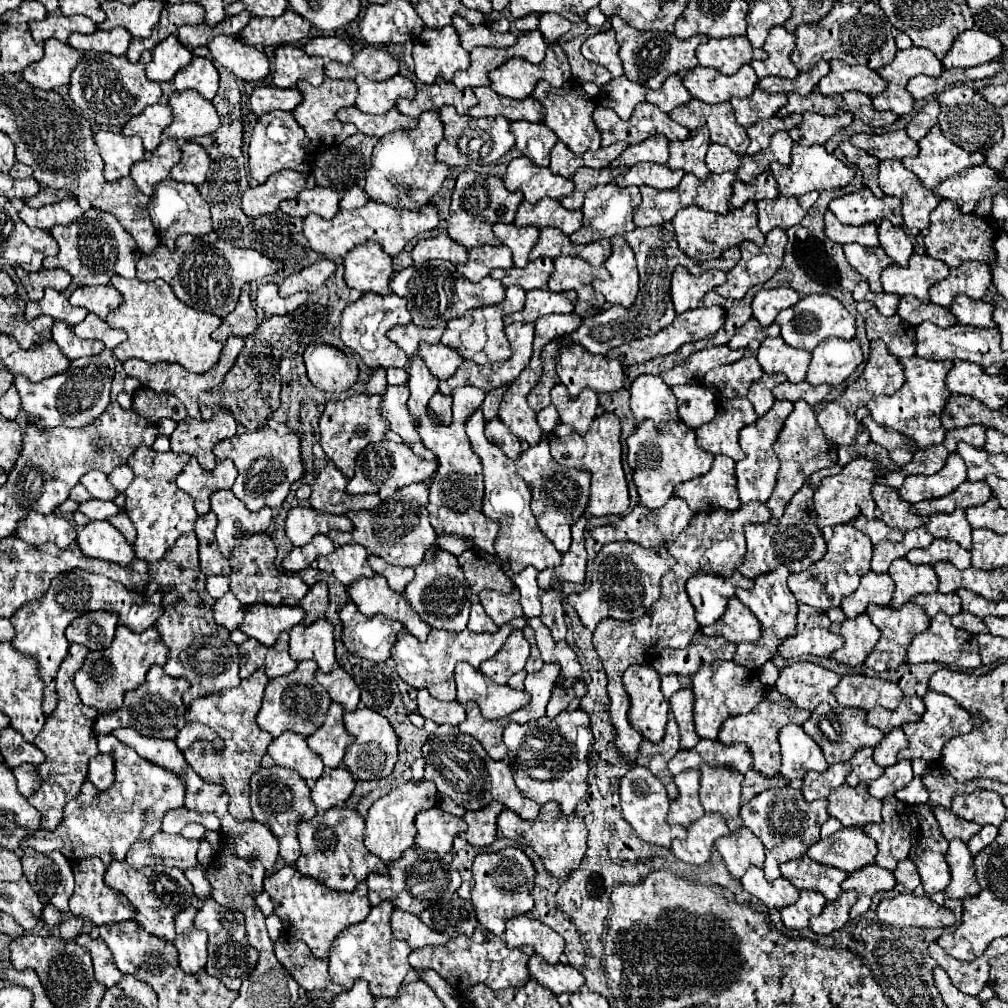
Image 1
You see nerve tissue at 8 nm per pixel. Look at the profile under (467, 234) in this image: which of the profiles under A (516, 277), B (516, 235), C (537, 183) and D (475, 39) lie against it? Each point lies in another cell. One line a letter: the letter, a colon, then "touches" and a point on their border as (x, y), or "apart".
A: apart
B: touches (494, 225)
C: touches (512, 191)
D: apart

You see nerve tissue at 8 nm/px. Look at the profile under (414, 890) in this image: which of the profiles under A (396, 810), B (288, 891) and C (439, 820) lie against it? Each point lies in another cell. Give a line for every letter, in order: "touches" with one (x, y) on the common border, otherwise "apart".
A: touches (400, 855)
B: touches (367, 893)
C: touches (427, 850)

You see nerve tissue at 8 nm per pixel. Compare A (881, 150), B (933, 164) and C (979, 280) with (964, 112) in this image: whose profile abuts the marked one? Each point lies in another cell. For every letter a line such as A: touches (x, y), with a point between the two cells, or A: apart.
A: apart
B: touches (957, 144)
C: apart

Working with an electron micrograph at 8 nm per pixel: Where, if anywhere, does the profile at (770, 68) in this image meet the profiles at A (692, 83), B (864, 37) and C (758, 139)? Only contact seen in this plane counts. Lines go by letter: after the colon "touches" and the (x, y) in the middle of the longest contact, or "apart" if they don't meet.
A: touches (754, 72)
B: touches (791, 52)
C: apart

